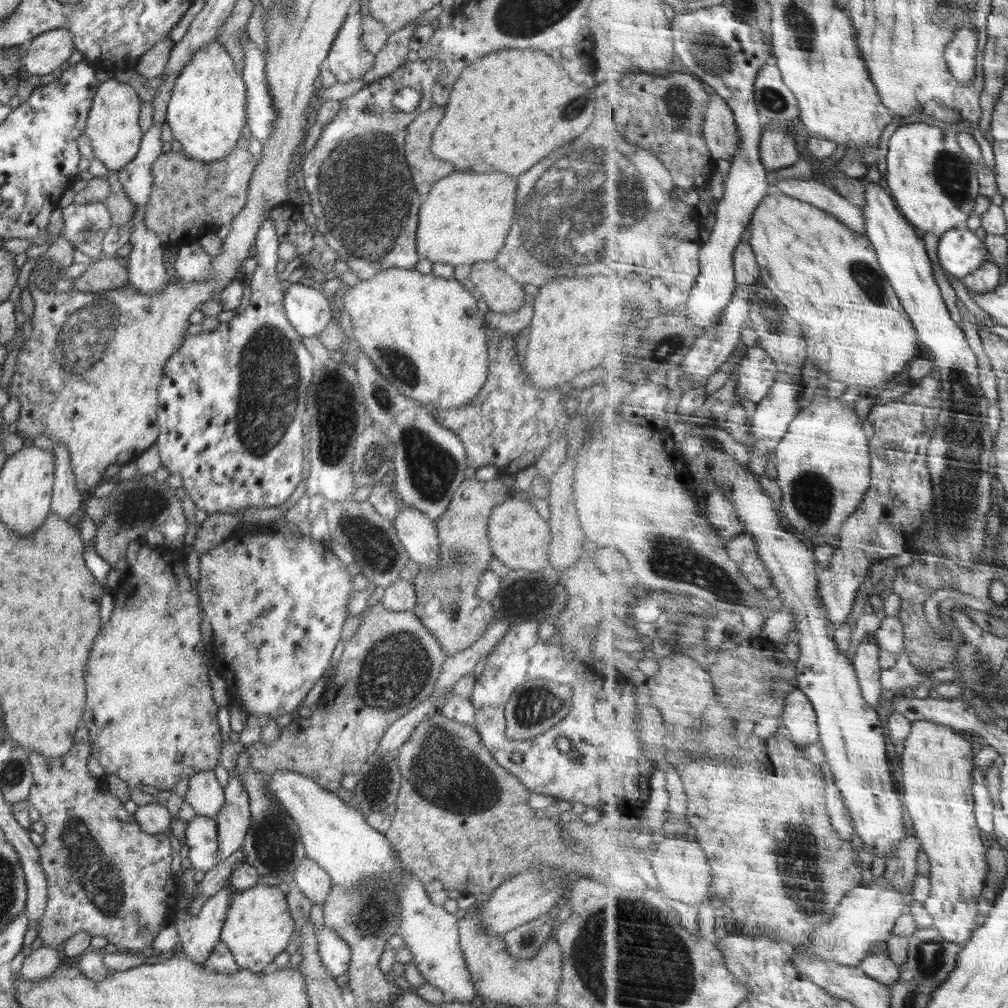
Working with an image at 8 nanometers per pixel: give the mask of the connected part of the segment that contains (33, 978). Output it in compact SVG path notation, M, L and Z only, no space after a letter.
M42 945L38 950L34 950L30 956L26 956L20 970L20 976L33 983L40 982L40 980L52 976L64 960L56 949Z

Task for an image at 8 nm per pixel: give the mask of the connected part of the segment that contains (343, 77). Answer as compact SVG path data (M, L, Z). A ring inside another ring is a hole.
M358 7L354 8L331 42L325 67L334 73L339 83L362 79L374 64L375 55L368 52L361 41L363 13Z

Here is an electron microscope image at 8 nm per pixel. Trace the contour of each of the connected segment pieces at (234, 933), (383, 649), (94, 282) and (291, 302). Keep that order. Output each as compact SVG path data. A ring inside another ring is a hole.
M256 884L241 891L234 890L220 941L228 947L239 969L261 973L277 955L285 952L289 940L294 937L295 922L287 898L278 886Z
M381 602L374 606L369 606L361 612L358 616L361 618L362 623L354 636L349 640L346 640L344 649L339 661L335 666L336 673L334 678L329 679L327 682L323 694L321 695L320 701L316 704L314 713L308 718L297 718L292 722L281 728L280 736L274 742L264 742L260 740L253 745L250 745L245 750L249 754L249 760L251 760L251 766L254 770L262 771L271 775L276 771L292 771L308 776L312 780L316 781L322 788L328 791L336 790L340 788L342 778L348 776L348 774L356 774L362 764L366 760L372 760L370 756L376 752L376 748L379 746L381 738L384 736L386 729L396 720L400 720L402 716L408 714L410 710L417 708L420 702L424 702L428 696L432 696L438 682L438 677L442 672L442 665L444 664L445 658L447 657L438 639L426 628L426 625L421 621L412 610L404 612L392 612L388 610Z
M104 257L94 259L87 270L73 279L73 286L82 292L100 292L119 289L130 284L129 274L116 258Z
M302 281L292 283L283 295L287 319L301 337L320 334L333 317L328 297Z

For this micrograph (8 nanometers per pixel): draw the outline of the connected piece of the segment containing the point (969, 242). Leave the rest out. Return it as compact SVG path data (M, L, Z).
M956 228L941 236L939 257L942 267L963 280L988 262L987 244L970 228Z

